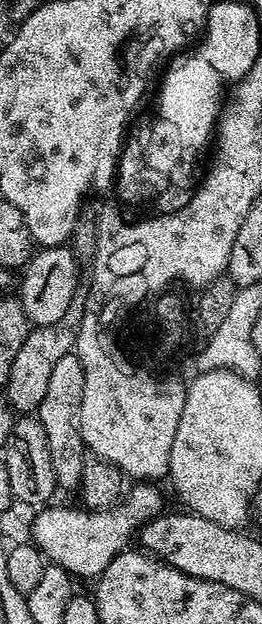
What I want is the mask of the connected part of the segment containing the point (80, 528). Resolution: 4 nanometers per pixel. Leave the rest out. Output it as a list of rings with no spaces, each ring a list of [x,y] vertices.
[[[137,482],[128,489],[123,502],[108,511],[88,511],[77,508],[45,506],[31,520],[31,540],[37,545],[46,561],[60,566],[74,578],[100,577],[111,566],[116,556],[130,547],[129,539],[136,537],[150,520],[162,515],[161,492],[156,483]]]

